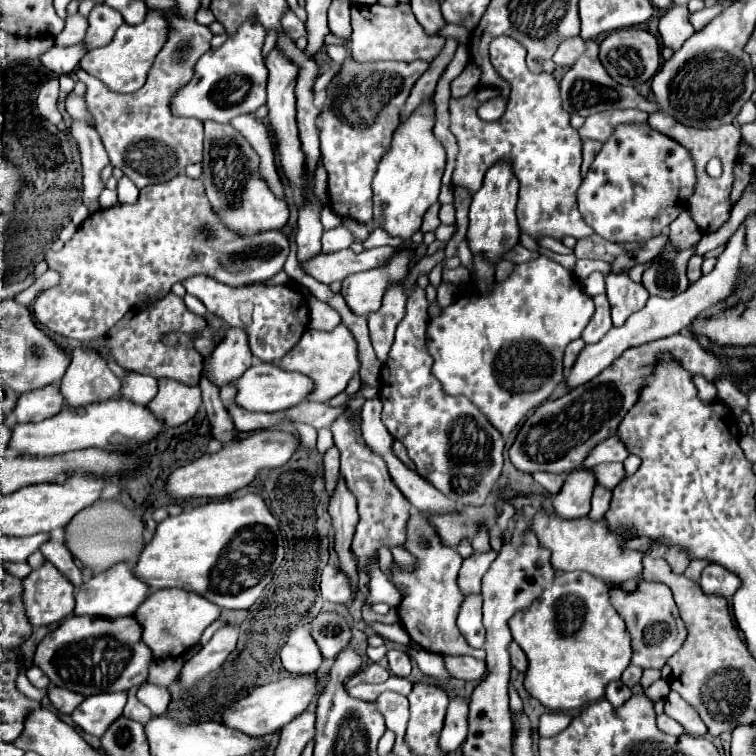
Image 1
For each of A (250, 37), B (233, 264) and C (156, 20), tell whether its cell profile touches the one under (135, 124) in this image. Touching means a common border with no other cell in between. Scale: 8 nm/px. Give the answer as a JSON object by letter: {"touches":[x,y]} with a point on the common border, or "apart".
{"A":{"touches":[183,86]},"B":{"touches":[161,182]},"C":{"touches":[147,72]}}

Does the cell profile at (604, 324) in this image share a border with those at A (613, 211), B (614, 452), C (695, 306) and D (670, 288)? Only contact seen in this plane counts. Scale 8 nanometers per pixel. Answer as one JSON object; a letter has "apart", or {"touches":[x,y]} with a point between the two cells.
{"A":"apart","B":"apart","C":{"touches":[601,338]},"D":"apart"}

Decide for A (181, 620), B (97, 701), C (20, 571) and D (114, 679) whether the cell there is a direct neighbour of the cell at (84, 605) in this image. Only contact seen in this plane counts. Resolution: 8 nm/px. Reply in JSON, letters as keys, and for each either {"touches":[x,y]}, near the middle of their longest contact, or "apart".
{"A":{"touches":[142,603]},"B":"apart","C":"apart","D":{"touches":[102,617]}}

